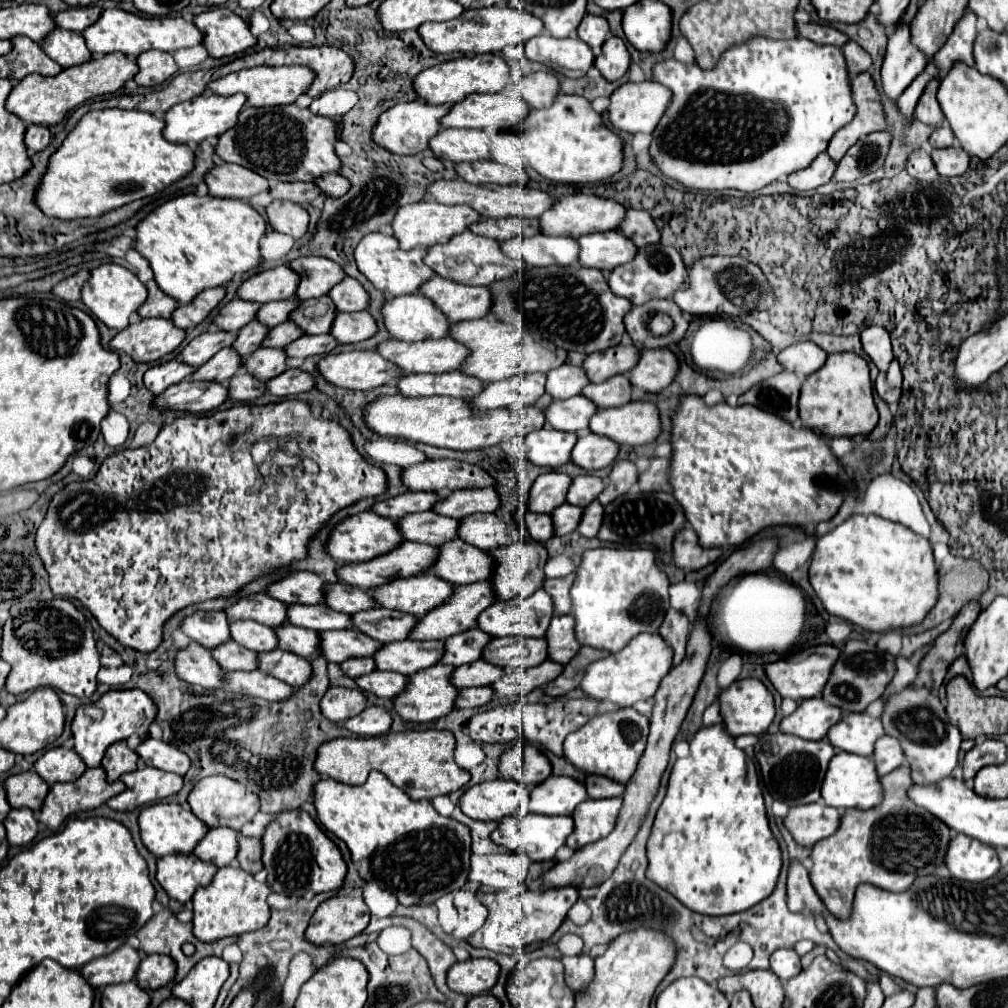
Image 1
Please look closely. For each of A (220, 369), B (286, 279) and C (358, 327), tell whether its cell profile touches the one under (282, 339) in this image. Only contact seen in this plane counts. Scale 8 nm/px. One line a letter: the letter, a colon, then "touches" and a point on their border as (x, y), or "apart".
A: apart
B: apart
C: apart

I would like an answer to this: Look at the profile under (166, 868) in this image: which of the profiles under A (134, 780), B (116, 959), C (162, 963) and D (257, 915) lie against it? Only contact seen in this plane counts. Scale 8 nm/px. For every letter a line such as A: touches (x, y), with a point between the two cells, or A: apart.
A: apart
B: apart
C: apart
D: touches (207, 885)

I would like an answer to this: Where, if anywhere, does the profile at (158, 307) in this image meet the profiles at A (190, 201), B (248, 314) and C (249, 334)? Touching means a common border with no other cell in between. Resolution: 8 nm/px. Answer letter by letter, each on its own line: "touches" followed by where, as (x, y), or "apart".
A: touches (165, 292)
B: apart
C: apart

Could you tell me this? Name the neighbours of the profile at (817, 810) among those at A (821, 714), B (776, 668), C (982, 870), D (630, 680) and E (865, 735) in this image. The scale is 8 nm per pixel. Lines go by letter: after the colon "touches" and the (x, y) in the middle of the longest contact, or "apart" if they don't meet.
A: apart
B: apart
C: apart
D: apart
E: apart

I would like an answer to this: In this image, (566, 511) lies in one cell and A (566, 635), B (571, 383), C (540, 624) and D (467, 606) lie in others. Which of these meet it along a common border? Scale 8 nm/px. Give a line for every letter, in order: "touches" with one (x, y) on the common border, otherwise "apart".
A: apart
B: apart
C: apart
D: apart

